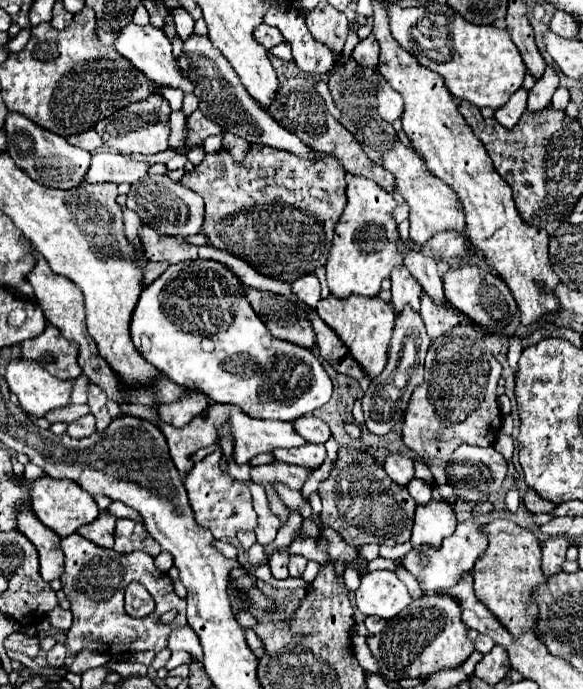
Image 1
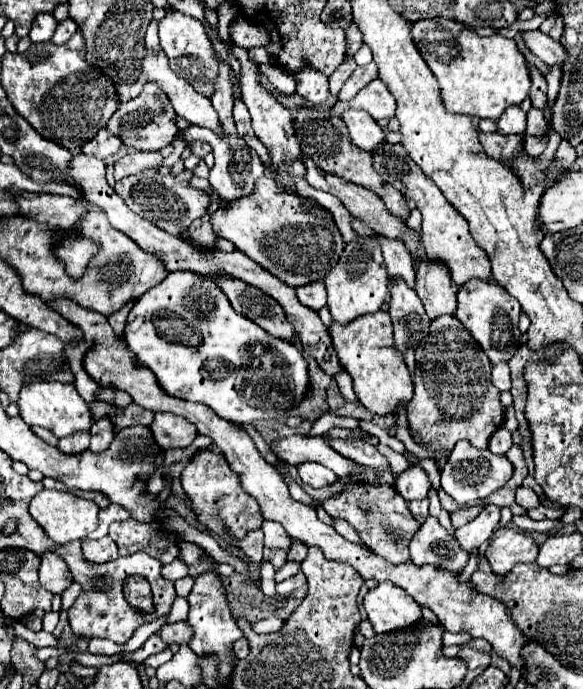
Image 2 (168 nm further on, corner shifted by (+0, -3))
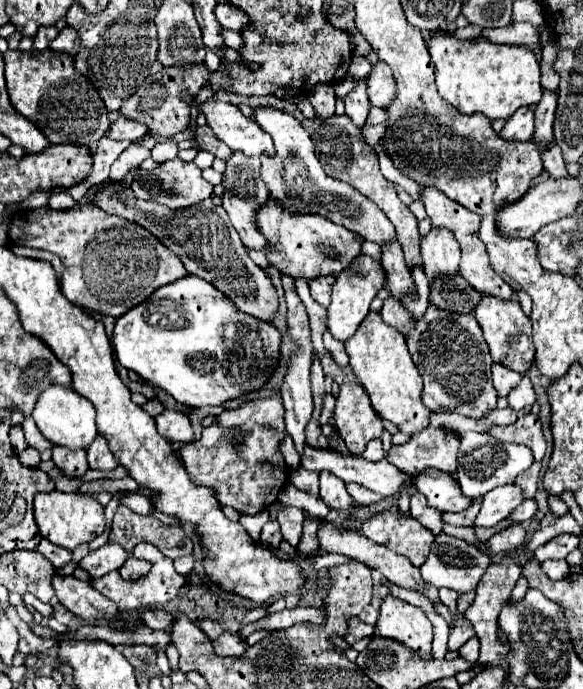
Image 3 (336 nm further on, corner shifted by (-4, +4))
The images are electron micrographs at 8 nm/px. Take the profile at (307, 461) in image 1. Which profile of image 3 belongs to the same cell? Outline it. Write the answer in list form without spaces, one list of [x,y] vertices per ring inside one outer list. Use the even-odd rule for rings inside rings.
[[[321,472],[321,498],[333,510],[351,510],[353,498],[345,490],[345,482],[331,472]]]

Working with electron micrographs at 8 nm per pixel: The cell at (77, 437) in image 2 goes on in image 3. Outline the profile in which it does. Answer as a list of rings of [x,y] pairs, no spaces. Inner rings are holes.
[[[63,446],[53,448],[53,462],[67,478],[81,478],[89,470],[85,450],[69,450]]]

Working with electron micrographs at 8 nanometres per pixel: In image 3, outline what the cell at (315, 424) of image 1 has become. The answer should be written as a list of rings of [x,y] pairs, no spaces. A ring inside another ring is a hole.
[[[427,428],[421,434],[411,436],[407,444],[393,446],[387,460],[411,476],[421,474],[421,470],[427,468],[453,474],[457,470],[457,450],[459,436],[453,430]]]

